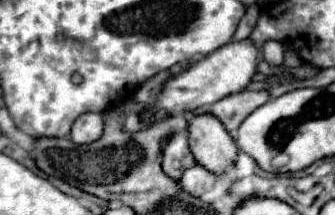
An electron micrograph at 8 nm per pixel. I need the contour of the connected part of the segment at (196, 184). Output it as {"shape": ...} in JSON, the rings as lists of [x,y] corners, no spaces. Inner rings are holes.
{"shape":[[[196,164],[196,166],[184,170],[182,178],[178,180],[178,186],[182,190],[186,190],[188,194],[192,194],[192,196],[200,196],[204,188],[212,188],[214,186],[214,180],[216,180],[214,172],[210,172],[204,166]]]}

